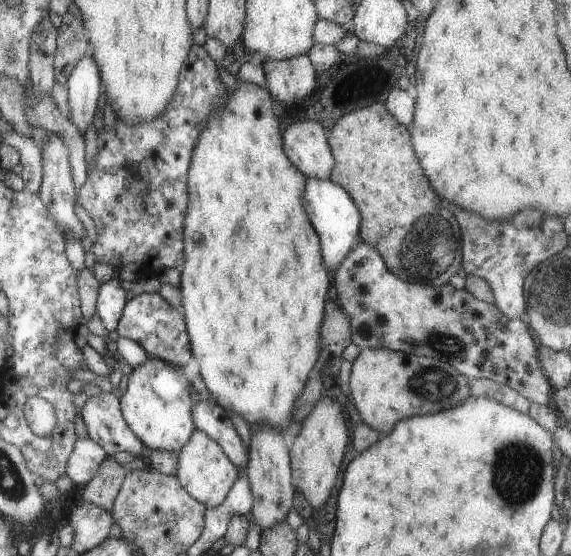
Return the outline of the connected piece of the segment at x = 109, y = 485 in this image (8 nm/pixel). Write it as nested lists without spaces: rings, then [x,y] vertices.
[[[107,458],[99,473],[86,485],[82,495],[82,502],[97,504],[105,508],[109,514],[113,514],[114,506],[119,497],[121,488],[124,486],[128,471],[125,466]]]

